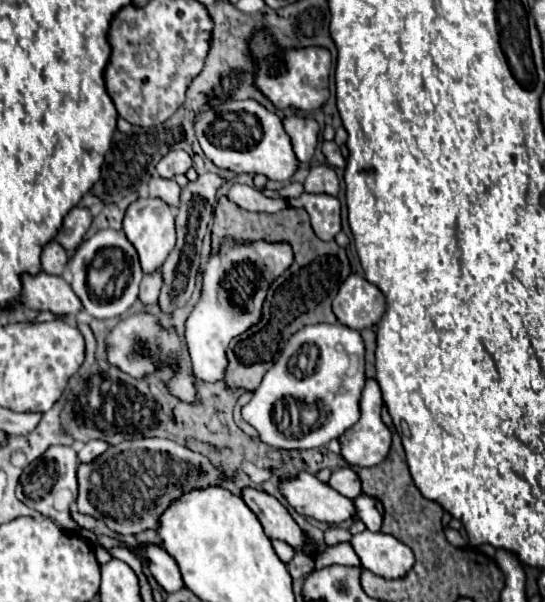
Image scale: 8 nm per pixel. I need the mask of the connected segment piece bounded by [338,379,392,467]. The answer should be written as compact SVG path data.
M366 379L366 385L364 385L362 397L360 397L360 421L338 437L340 457L350 467L374 467L374 465L382 463L382 459L386 459L386 455L390 451L390 443L392 443L392 431L386 427L386 423L382 423L382 413L380 413L382 405L384 405L384 401L382 401L378 381Z

